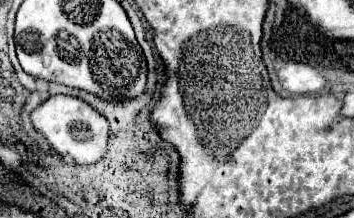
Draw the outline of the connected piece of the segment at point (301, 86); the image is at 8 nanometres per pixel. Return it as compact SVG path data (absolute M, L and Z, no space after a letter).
M286 63L278 71L278 79L282 87L294 95L304 95L304 93L316 93L324 87L326 79L308 63Z

